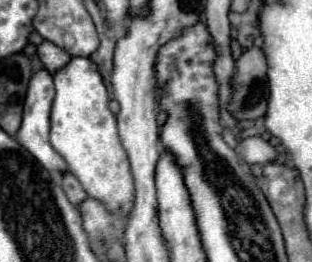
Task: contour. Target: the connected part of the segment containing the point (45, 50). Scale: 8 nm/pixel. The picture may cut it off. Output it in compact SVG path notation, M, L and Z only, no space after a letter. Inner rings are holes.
M43 41L41 45L37 45L37 55L39 55L39 59L43 61L43 65L51 71L51 73L55 73L57 69L61 69L69 59L71 59L71 55L65 51L65 49L59 49L55 43L51 43L51 41Z

